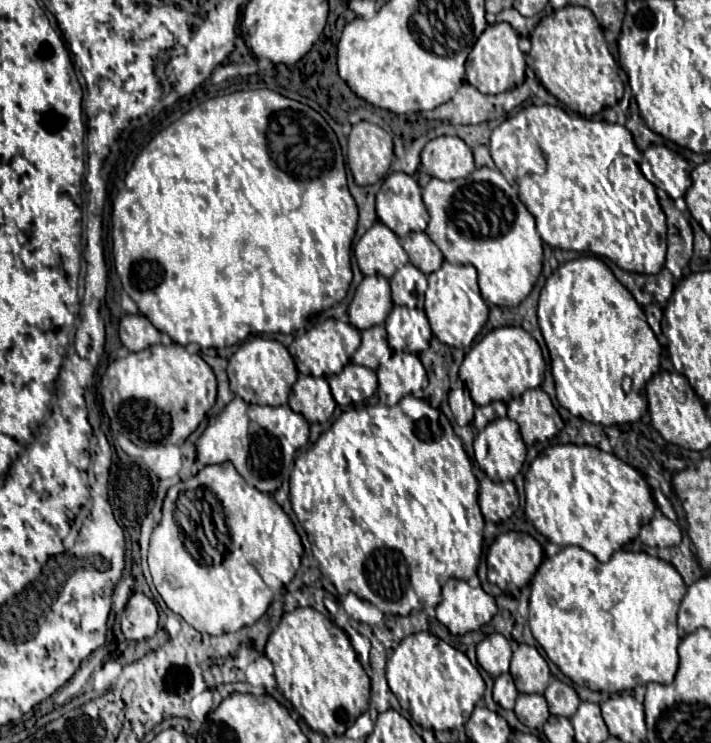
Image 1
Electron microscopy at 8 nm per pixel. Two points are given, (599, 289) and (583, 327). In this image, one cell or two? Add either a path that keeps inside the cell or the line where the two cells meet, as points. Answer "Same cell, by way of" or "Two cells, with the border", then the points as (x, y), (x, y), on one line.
Same cell, by way of (582, 307)

